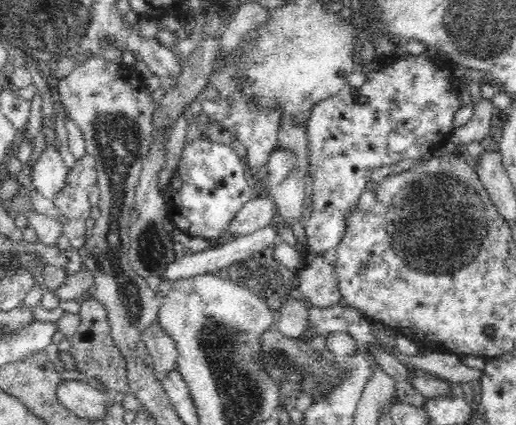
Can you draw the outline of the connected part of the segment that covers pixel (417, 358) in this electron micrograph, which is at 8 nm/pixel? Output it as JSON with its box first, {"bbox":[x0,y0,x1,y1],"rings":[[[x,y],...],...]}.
{"bbox":[396,350,482,383],"rings":[[[432,350],[427,355],[408,355],[402,352],[398,353],[396,357],[402,364],[408,366],[411,371],[414,369],[425,370],[430,372],[438,379],[443,379],[450,383],[472,383],[480,381],[482,371],[474,367],[469,367],[463,364],[460,355],[451,353],[441,353]]]}

